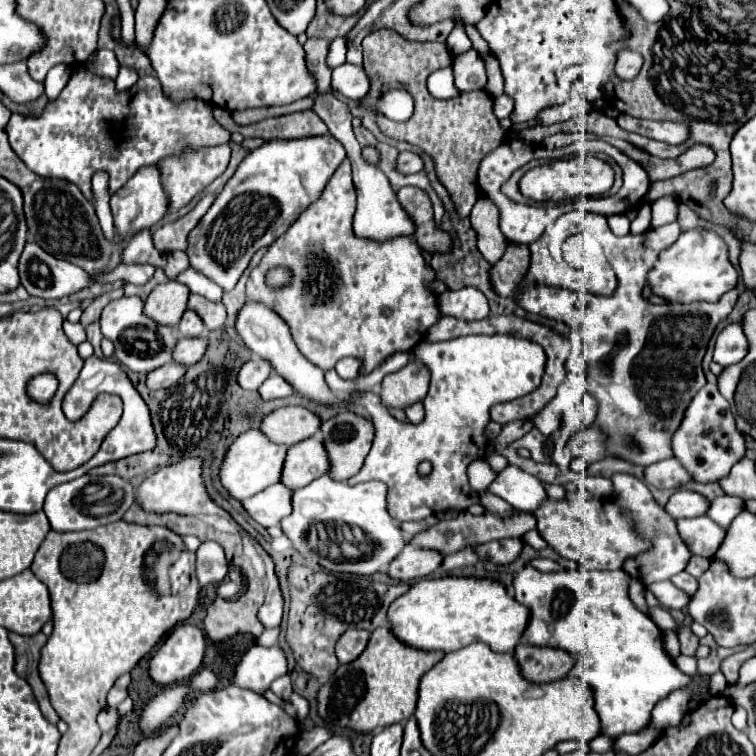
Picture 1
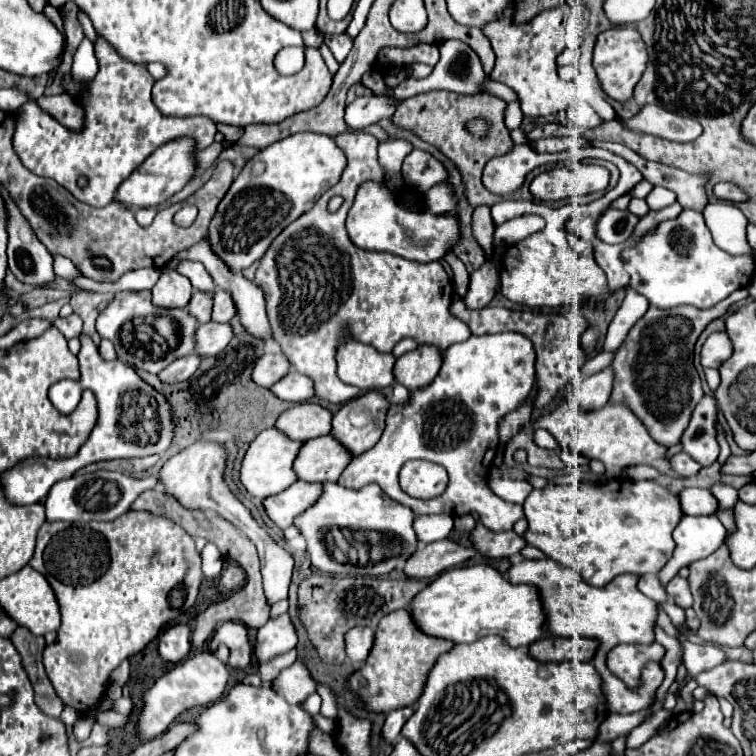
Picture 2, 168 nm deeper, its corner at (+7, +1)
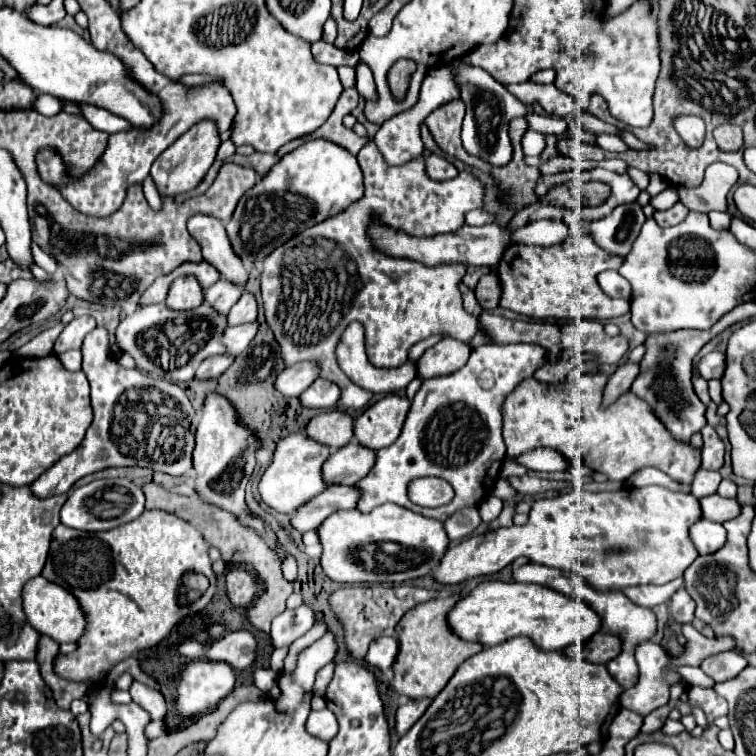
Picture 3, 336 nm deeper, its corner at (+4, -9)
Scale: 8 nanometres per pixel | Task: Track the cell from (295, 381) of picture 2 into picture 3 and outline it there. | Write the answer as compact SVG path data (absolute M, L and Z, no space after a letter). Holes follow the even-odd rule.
M316 379L298 399L304 407L310 409L330 409L336 405L336 399L340 397L340 389L334 383L328 383L326 379Z

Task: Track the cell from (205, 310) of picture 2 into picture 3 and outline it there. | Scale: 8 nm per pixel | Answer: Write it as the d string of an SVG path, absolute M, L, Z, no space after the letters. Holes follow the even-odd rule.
M220 279L212 287L208 287L208 291L204 291L204 303L208 303L220 315L226 315L230 307L236 303L236 299L240 299L240 295L240 287L228 283L226 279Z

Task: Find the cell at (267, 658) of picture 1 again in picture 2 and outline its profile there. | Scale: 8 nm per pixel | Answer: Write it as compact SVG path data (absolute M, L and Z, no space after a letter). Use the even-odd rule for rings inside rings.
M283 613L275 619L269 619L267 625L263 625L257 631L257 647L255 655L259 663L269 661L273 655L281 655L297 645L297 629L289 617L289 613Z

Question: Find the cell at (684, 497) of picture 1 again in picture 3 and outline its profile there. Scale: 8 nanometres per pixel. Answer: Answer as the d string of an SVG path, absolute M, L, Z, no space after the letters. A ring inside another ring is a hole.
M716 493L702 497L700 507L702 507L702 517L712 519L714 523L724 523L740 513L740 505L736 499L724 499Z

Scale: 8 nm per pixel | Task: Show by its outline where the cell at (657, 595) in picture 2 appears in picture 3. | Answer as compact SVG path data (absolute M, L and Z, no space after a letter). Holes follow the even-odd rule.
M674 579L666 585L640 585L640 587L626 587L624 595L628 595L636 605L642 607L656 607L660 603L668 603L670 597L684 585L684 579Z

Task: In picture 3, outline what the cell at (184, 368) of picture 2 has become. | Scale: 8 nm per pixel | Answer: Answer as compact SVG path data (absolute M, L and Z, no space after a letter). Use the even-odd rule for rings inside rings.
M216 355L216 357L204 359L204 361L200 363L200 367L196 369L194 379L206 381L206 379L212 379L212 377L220 377L220 375L226 371L228 363L232 363L232 359L234 359L234 357L230 357L230 355Z

